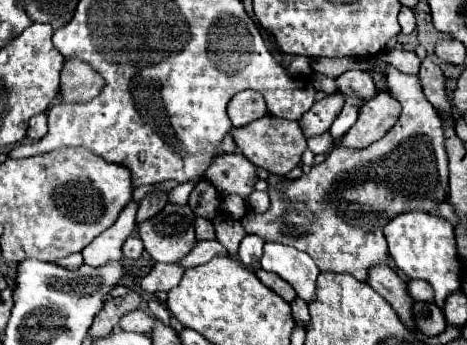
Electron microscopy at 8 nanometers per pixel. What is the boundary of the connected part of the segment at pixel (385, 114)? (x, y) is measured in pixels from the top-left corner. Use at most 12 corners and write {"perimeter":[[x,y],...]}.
{"perimeter":[[389,93],[369,99],[341,145],[365,147],[397,121],[401,105]]}

